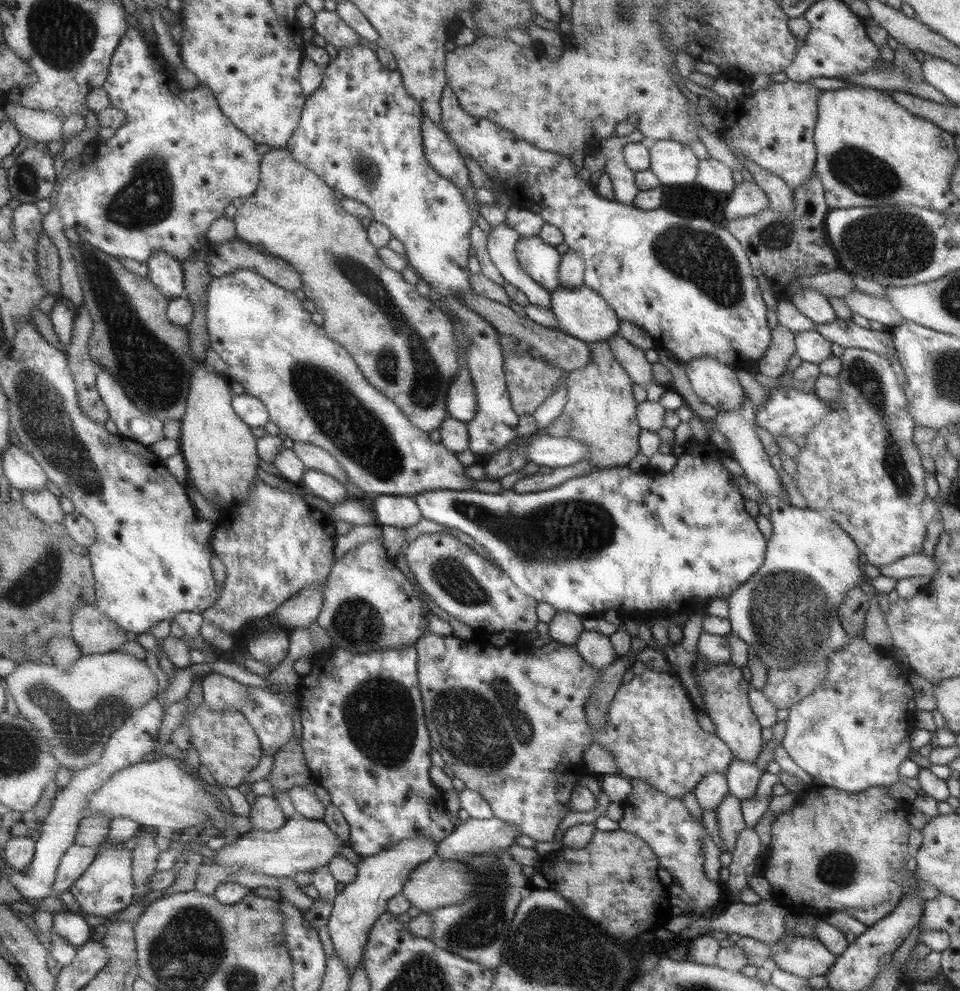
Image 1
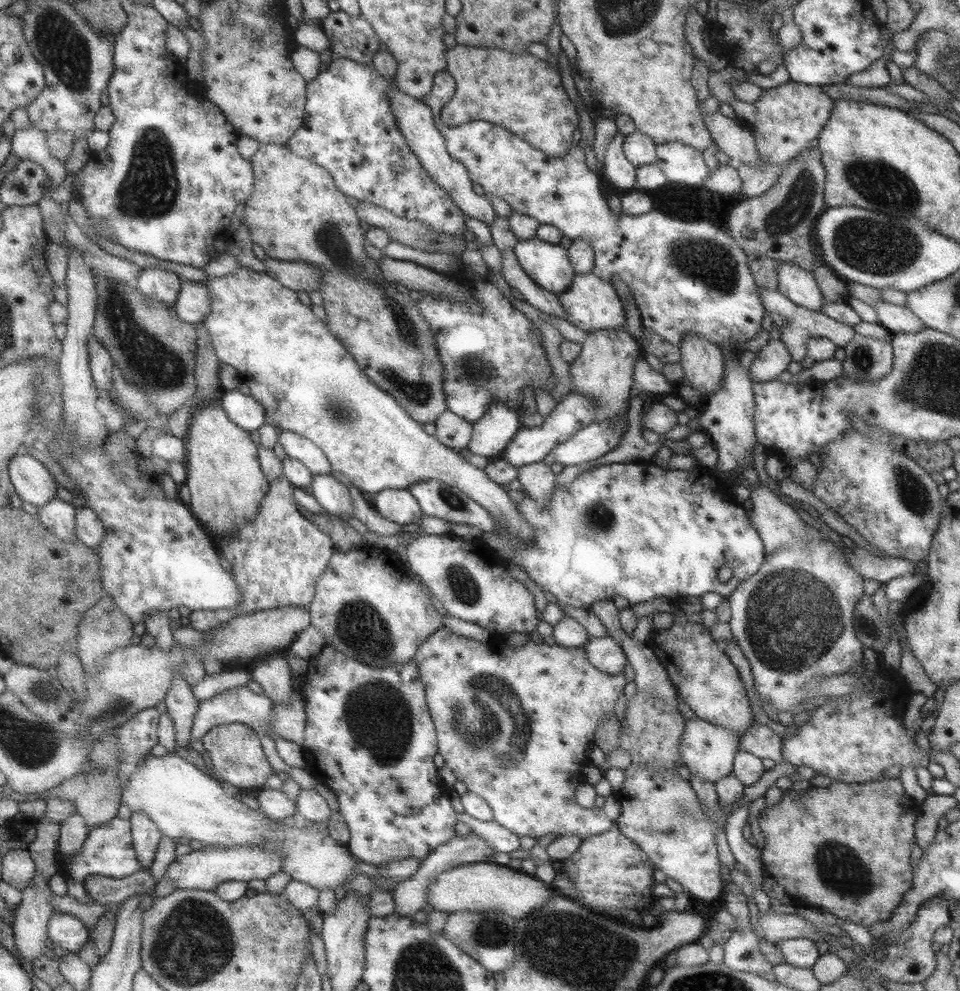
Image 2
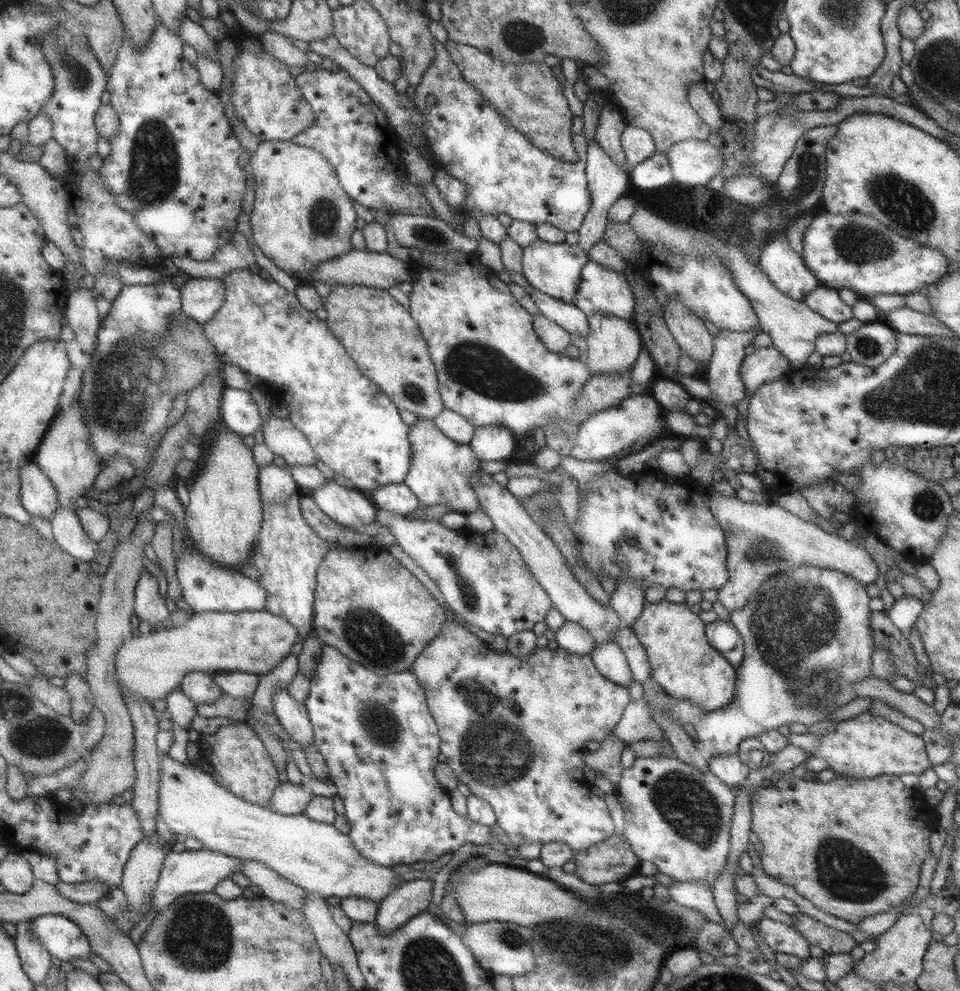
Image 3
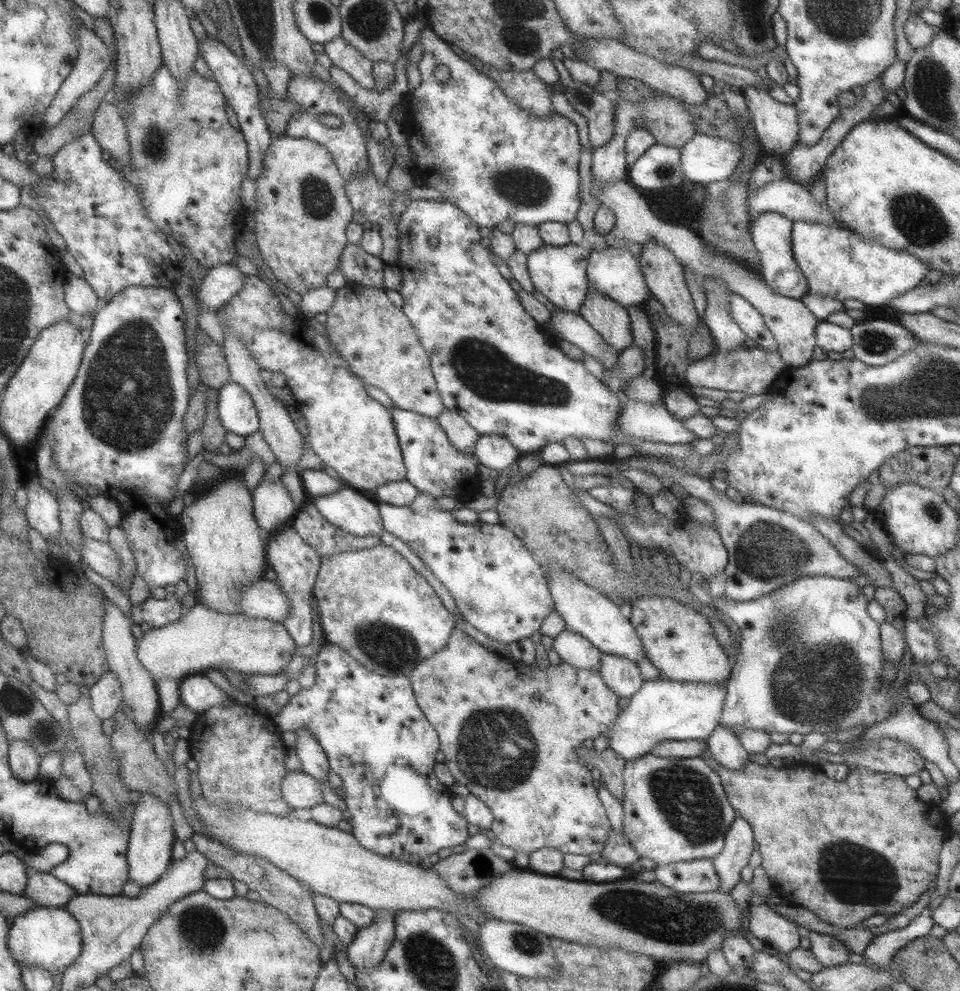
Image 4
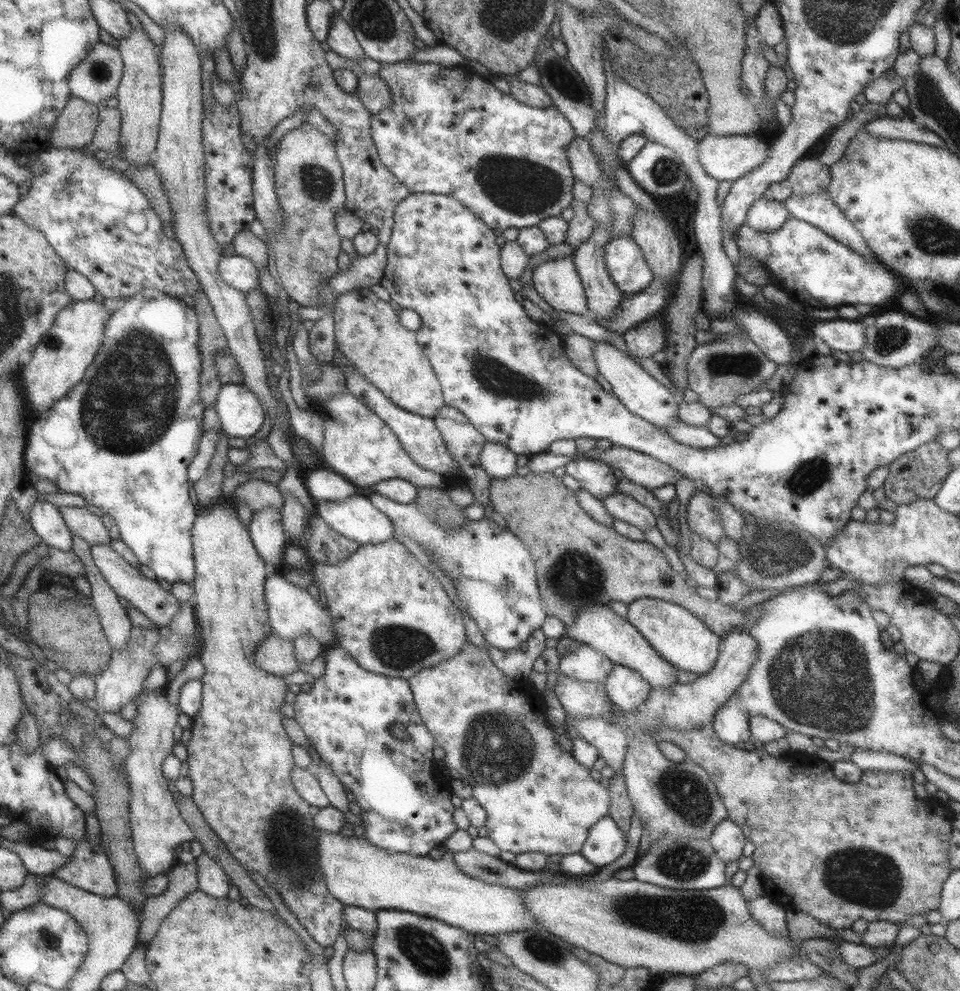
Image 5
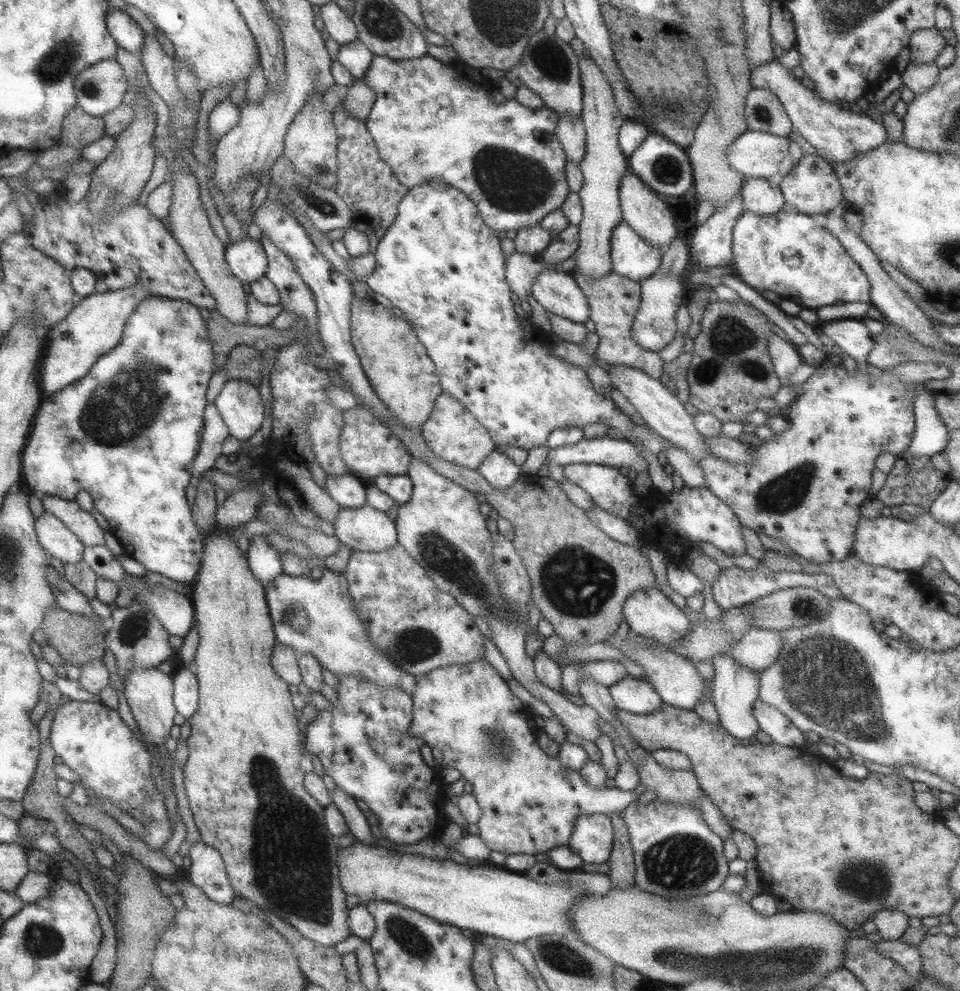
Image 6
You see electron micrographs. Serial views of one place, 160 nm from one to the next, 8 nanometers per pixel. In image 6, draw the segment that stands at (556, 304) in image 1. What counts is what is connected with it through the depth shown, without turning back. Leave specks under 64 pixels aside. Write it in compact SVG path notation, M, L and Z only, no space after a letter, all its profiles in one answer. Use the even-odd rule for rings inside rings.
M624 219L611 236L613 271L640 282L661 266L663 252L644 240Z

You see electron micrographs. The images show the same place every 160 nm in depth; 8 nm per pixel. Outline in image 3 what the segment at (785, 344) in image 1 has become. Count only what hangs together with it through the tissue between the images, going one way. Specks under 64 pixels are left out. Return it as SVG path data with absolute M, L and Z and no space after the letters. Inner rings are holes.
M774 346L758 347L754 354L746 355L744 358L740 368L740 379L750 398L758 388L784 377L787 372L789 372L789 361L786 356Z

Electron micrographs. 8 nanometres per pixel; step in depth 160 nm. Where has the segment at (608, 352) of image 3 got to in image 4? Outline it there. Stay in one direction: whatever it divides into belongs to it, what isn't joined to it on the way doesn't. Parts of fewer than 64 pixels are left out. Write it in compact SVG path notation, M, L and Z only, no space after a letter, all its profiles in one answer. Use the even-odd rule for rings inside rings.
M589 287L579 313L604 337L614 352L620 354L634 344L627 308L618 304L617 300Z

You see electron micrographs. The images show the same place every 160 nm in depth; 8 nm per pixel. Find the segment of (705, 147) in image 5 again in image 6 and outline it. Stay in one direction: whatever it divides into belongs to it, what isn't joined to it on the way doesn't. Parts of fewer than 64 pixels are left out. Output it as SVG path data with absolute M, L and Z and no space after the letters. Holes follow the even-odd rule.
M748 130L729 148L729 163L742 176L770 178L790 152L790 139L768 132Z

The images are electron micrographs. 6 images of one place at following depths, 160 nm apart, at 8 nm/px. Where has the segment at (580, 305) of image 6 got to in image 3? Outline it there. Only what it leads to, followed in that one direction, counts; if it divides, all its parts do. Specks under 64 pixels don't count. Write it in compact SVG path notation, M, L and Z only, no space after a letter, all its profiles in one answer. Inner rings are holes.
M538 239L523 247L521 274L533 288L562 302L574 304L581 281L581 272L589 261L587 252L580 245L570 245L566 241L554 244Z

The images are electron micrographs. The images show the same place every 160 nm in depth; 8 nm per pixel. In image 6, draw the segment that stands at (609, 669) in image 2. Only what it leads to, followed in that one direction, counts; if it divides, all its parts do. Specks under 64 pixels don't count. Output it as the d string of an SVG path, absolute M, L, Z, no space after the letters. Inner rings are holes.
M627 674L620 682L609 687L618 709L636 715L656 714L663 707L663 700L646 679Z

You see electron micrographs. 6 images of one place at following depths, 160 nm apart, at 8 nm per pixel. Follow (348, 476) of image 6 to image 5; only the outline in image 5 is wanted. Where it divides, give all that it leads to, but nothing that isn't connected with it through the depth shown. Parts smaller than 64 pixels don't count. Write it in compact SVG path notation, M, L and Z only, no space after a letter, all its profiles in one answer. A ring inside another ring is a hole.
M327 467L306 472L304 483L310 496L319 501L342 502L358 492L352 482Z

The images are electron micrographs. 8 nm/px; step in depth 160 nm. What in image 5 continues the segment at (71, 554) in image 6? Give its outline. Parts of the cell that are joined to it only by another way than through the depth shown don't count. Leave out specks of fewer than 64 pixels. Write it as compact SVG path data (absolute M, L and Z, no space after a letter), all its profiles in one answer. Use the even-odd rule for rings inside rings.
M37 500L30 510L31 526L43 540L43 544L64 552L73 550L73 534L58 510L58 506L46 500Z

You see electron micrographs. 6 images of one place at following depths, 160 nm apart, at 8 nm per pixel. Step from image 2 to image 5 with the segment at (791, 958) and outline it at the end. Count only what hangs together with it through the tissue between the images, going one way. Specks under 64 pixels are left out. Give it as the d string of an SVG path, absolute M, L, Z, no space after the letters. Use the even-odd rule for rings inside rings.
M767 895L750 900L747 904L752 918L768 932L776 936L788 934L786 910L780 904L773 902Z

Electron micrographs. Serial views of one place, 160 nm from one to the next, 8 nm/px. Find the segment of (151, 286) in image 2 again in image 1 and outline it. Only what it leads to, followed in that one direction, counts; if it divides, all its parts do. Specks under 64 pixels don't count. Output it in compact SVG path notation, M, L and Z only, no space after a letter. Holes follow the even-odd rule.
M156 252L148 260L147 278L169 300L185 295L185 274L181 261L165 252Z

